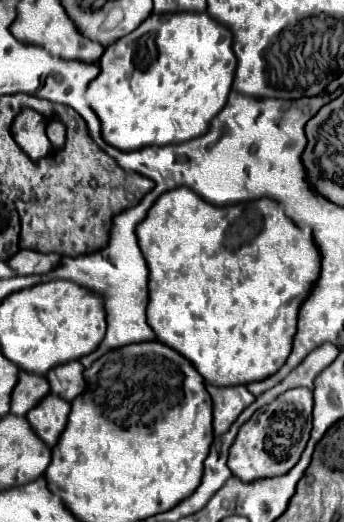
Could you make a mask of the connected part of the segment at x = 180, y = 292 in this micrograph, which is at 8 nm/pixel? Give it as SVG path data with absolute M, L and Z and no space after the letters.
M176 188L176 190L162 194L154 202L154 206L148 210L146 218L136 226L136 236L138 236L138 246L144 254L148 270L150 270L148 306L146 306L148 326L154 330L156 340L174 348L178 354L182 352L182 356L194 364L194 368L204 378L206 386L220 386L222 388L222 386L252 384L252 382L260 382L260 380L272 376L274 372L278 372L278 368L282 368L282 364L286 362L286 358L292 350L292 338L296 334L298 308L300 308L302 300L308 296L308 292L310 292L310 288L312 288L312 284L320 272L320 256L318 256L318 250L312 242L310 230L300 230L300 228L292 226L292 220L286 220L280 206L268 198L218 208L218 206L212 206L212 204L204 202L202 198L198 198L190 188Z

